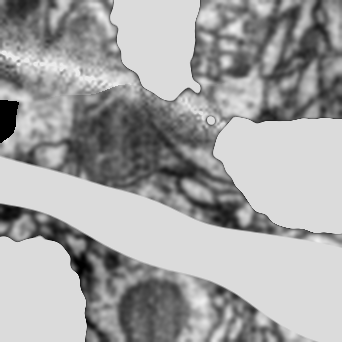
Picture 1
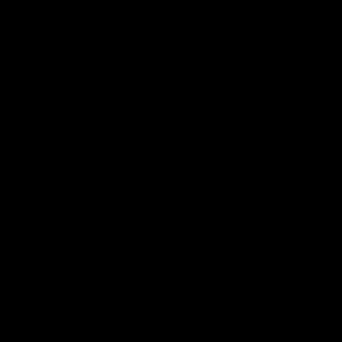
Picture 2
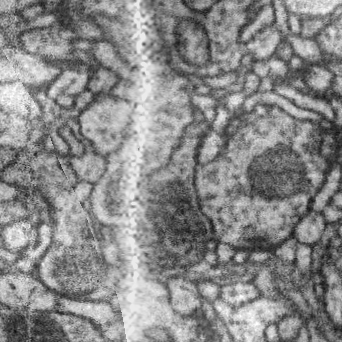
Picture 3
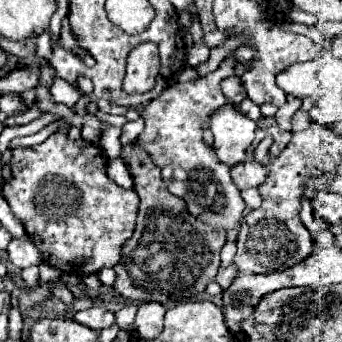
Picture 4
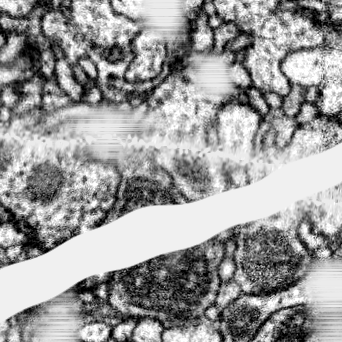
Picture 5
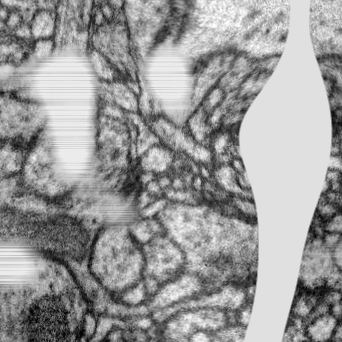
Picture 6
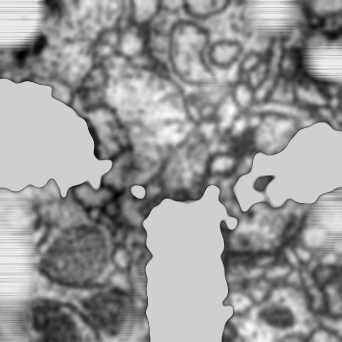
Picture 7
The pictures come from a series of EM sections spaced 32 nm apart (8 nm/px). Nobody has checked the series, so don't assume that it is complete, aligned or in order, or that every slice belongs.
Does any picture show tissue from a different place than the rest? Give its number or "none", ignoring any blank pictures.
6

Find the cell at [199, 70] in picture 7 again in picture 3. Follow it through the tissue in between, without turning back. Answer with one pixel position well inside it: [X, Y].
[193, 44]

